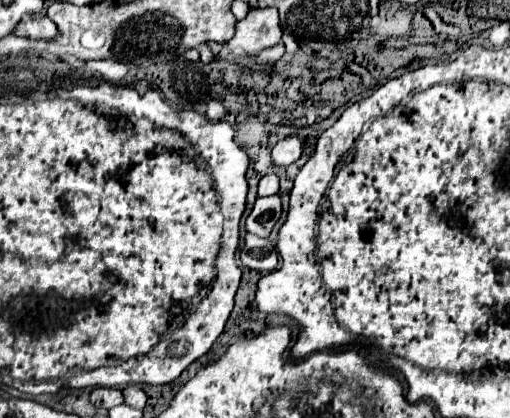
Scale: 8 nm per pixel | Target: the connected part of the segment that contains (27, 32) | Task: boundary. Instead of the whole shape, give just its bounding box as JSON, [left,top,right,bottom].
[16,18,58,40]

